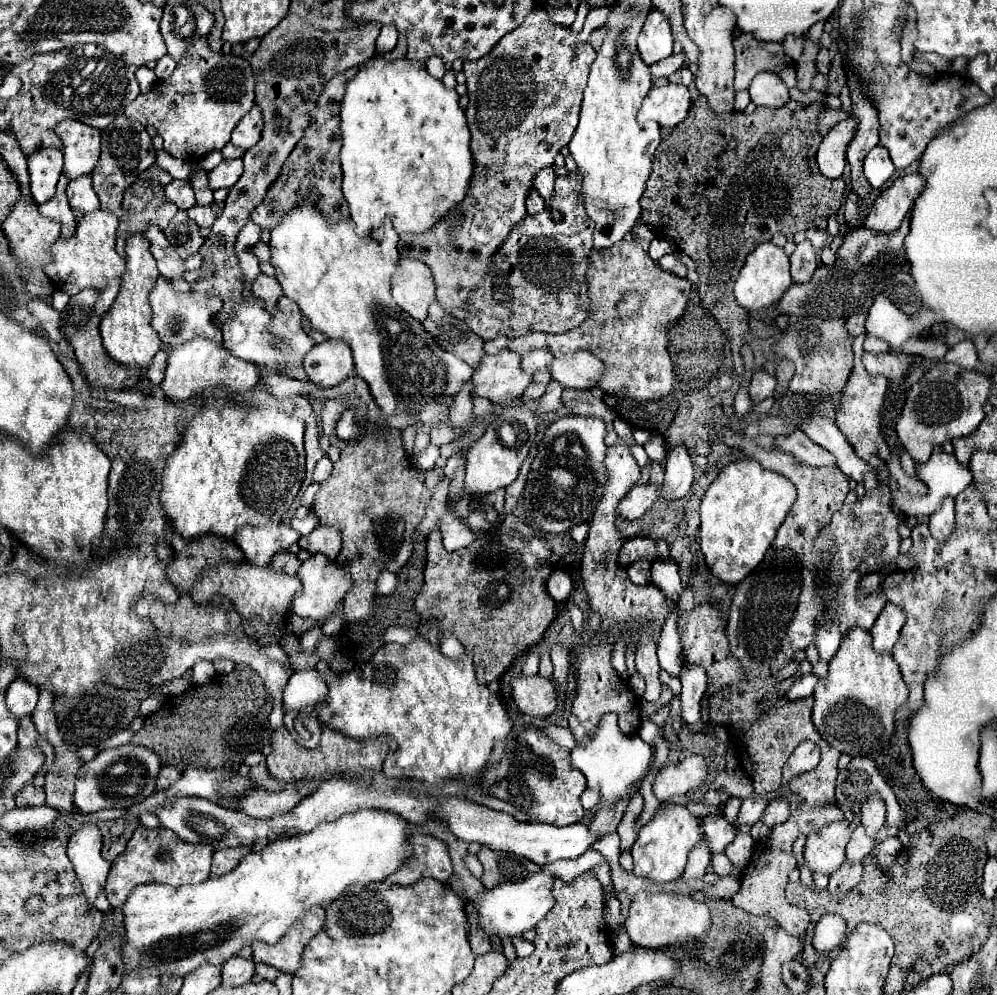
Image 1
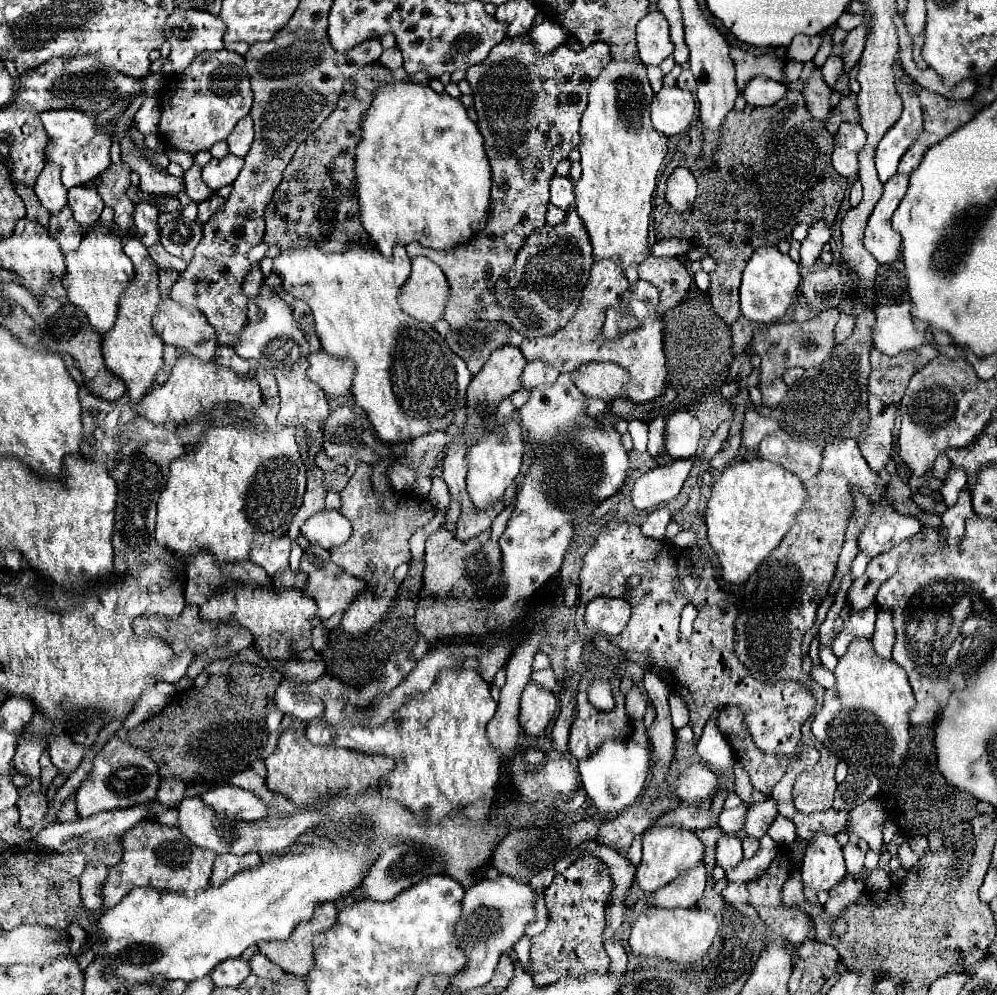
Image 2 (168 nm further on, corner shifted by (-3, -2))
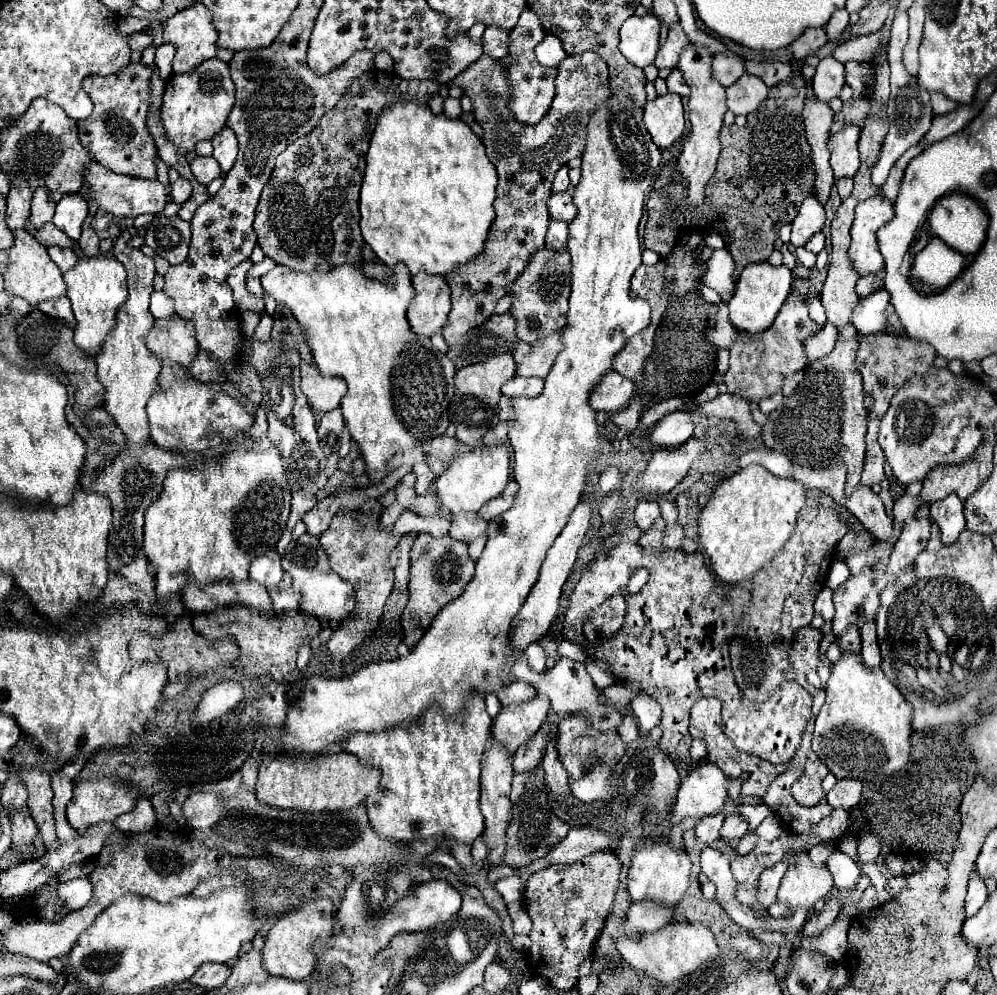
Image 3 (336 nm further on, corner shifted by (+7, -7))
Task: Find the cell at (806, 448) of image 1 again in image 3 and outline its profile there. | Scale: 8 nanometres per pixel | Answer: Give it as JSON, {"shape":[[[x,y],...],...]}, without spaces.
{"shape":[[[767,446],[743,454],[739,464],[741,464],[741,468],[745,468],[749,464],[759,464],[779,478],[791,478],[793,476],[793,462],[789,460],[789,456],[779,452],[779,450],[767,448]]]}

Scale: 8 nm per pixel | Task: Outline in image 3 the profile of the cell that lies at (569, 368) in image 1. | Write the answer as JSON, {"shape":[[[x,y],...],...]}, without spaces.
{"shape":[[[609,370],[603,376],[603,380],[593,388],[589,404],[593,410],[615,412],[625,408],[631,396],[633,396],[633,382],[629,382],[615,370]]]}

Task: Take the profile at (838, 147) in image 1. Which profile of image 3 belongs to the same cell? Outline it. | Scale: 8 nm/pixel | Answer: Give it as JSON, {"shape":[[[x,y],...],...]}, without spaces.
{"shape":[[[845,126],[841,132],[833,134],[827,142],[827,148],[831,152],[831,168],[837,180],[853,176],[859,170],[859,152],[857,152],[859,132],[861,128],[857,126]]]}

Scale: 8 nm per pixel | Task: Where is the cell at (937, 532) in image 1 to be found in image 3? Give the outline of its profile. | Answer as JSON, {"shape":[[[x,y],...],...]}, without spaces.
{"shape":[[[949,494],[945,500],[939,500],[931,504],[931,520],[937,522],[941,530],[941,542],[945,546],[953,544],[959,534],[965,530],[965,518],[963,518],[963,502]]]}

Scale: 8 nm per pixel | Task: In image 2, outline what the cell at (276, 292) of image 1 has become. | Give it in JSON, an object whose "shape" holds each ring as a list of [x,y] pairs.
{"shape":[[[255,263],[255,265],[251,265],[251,271],[247,273],[247,277],[245,277],[245,281],[243,281],[243,293],[249,297],[249,299],[253,299],[255,295],[259,295],[259,289],[261,289],[261,285],[263,285],[263,273],[261,273],[261,269],[259,269],[259,263]]]}

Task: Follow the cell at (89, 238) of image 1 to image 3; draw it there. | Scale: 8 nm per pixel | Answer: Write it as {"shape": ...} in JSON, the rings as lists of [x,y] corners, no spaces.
{"shape":[[[81,256],[77,264],[63,274],[67,284],[67,298],[71,300],[73,314],[77,320],[75,326],[75,344],[95,356],[113,328],[115,314],[127,298],[127,282],[125,282],[125,268],[113,256]]]}

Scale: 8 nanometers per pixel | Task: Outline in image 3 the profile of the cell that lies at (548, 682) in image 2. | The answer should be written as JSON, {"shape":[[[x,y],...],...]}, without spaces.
{"shape":[[[513,682],[513,684],[509,684],[509,686],[505,686],[505,688],[501,688],[497,692],[503,708],[509,706],[509,704],[531,700],[535,694],[537,694],[537,690],[531,684],[527,684],[527,682]]]}

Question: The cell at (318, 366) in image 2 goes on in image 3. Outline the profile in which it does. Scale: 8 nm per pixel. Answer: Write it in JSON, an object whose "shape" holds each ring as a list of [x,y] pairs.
{"shape":[[[301,362],[301,390],[309,400],[309,406],[317,412],[329,412],[339,408],[347,384],[337,376],[323,376],[315,364]]]}

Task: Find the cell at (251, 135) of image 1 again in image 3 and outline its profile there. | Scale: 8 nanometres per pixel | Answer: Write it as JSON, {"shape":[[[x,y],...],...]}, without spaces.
{"shape":[[[223,128],[219,134],[213,136],[213,158],[219,162],[223,172],[229,172],[237,158],[237,136],[231,128]]]}

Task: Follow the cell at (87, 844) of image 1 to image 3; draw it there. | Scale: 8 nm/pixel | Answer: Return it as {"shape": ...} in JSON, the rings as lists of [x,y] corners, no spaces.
{"shape":[[[83,876],[83,878],[75,878],[75,880],[59,884],[57,892],[65,904],[65,910],[73,912],[89,904],[89,900],[93,898],[93,884]]]}

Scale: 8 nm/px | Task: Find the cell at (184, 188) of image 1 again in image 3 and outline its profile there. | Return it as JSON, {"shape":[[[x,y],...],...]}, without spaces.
{"shape":[[[129,64],[125,72],[117,76],[87,76],[83,80],[83,90],[93,102],[93,112],[87,120],[79,120],[79,138],[91,156],[105,168],[133,178],[157,180],[155,172],[155,142],[145,126],[145,116],[149,108],[149,78],[151,68],[139,64]]]}

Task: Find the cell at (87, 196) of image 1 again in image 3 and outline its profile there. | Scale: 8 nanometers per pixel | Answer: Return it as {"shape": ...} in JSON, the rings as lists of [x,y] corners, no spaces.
{"shape":[[[67,194],[57,202],[53,224],[63,230],[71,240],[79,240],[81,224],[89,214],[89,206],[79,194]]]}

